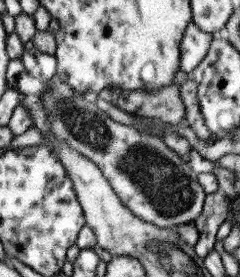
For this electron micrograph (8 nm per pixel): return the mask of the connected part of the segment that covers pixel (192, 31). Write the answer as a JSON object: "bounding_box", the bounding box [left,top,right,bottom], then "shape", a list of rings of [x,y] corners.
{"bounding_box":[178,22,213,74],"shape":[[[192,22],[186,24],[186,29],[180,38],[180,56],[178,69],[187,74],[196,68],[196,65],[204,58],[213,38],[210,34],[202,32]]]}

